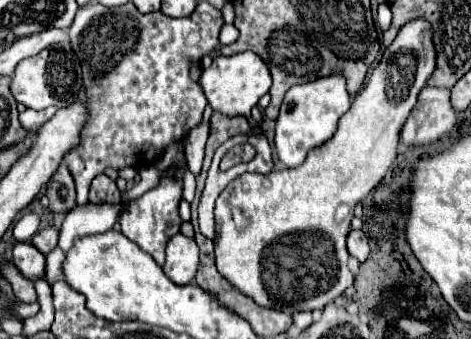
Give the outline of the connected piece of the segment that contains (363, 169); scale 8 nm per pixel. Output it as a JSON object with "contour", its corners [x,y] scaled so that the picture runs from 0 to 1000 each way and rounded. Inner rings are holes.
{"contour":[[[881,56],[864,68],[839,121],[817,145],[805,192],[792,204],[783,239],[749,286],[745,322],[720,351],[711,398],[686,428],[656,445],[648,481],[622,499],[588,499],[567,516],[516,510],[490,534],[461,587],[456,652],[456,758],[461,794],[512,864],[529,870],[546,900],[631,923],[686,912],[711,876],[728,870],[749,841],[749,805],[737,788],[737,693],[749,646],[749,611],[805,546],[822,499],[843,463],[847,386],[860,369],[885,280],[924,209],[924,139],[911,103],[911,68]]]}

